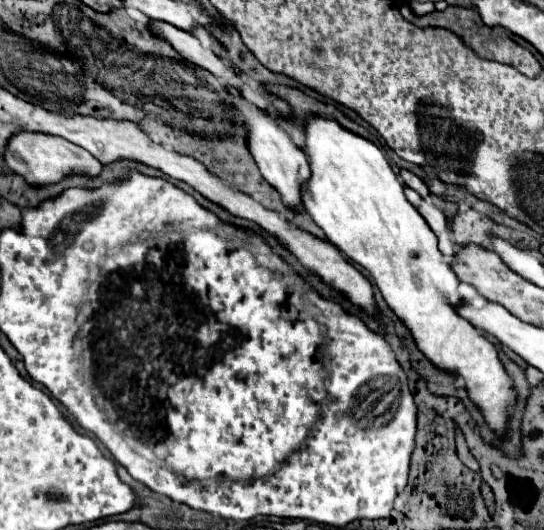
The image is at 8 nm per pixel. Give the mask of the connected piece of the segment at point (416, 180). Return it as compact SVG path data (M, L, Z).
M402 169L402 171L400 171L400 177L404 179L406 187L414 189L414 191L416 191L418 195L422 195L422 197L428 197L428 187L424 185L424 181L422 181L420 177L416 177L414 173L410 173L410 171L406 171L406 169Z

